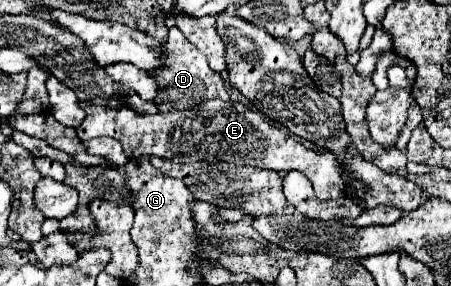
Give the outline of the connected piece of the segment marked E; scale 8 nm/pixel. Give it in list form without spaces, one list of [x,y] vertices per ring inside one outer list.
[[[205,101],[195,109],[155,115],[141,115],[129,107],[101,109],[97,113],[85,115],[81,125],[77,127],[77,135],[83,141],[93,137],[113,137],[121,143],[129,159],[135,159],[139,155],[155,155],[177,163],[211,161],[225,163],[225,167],[251,165],[273,171],[297,169],[313,183],[315,195],[319,199],[339,199],[341,195],[345,195],[347,185],[339,173],[339,163],[329,149],[325,151],[319,147],[309,147],[297,135],[263,121],[263,117],[251,107],[251,103],[243,105],[237,101]]]

